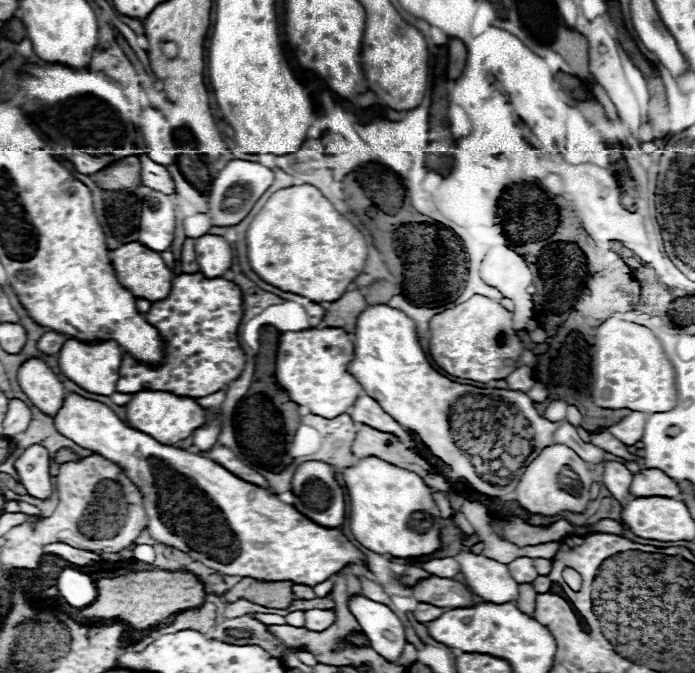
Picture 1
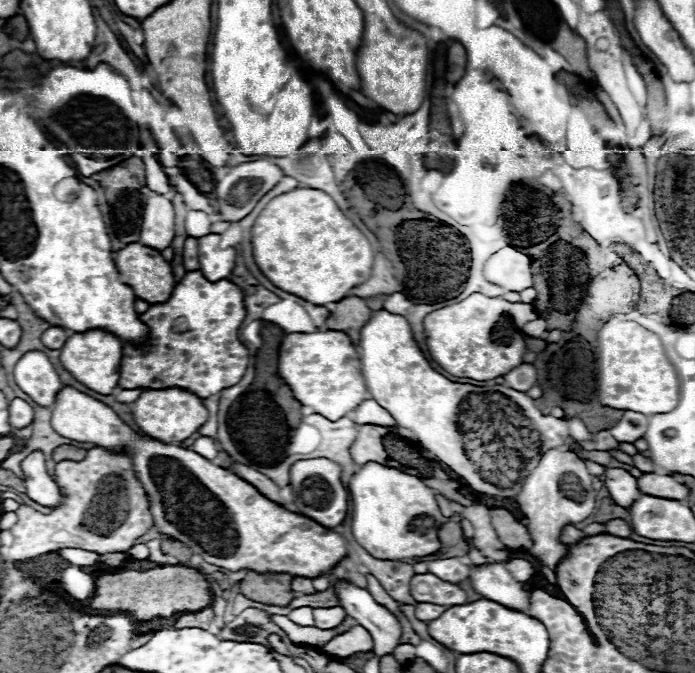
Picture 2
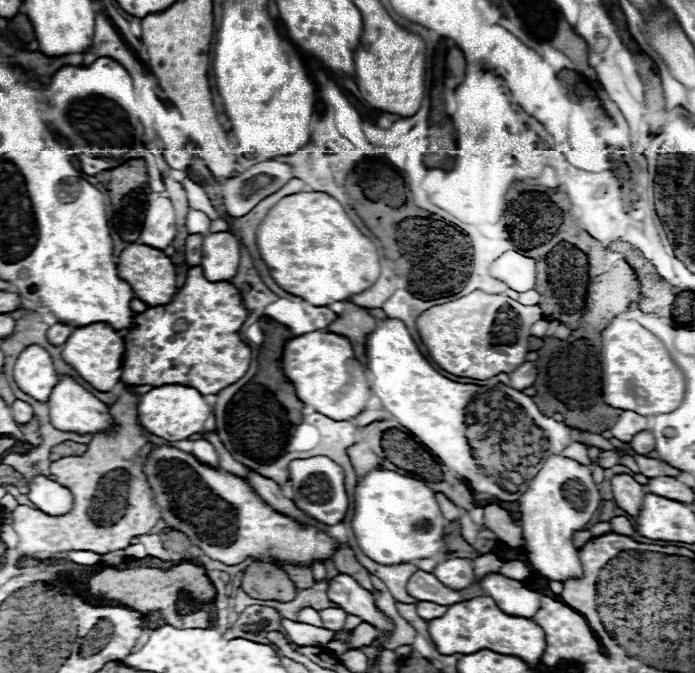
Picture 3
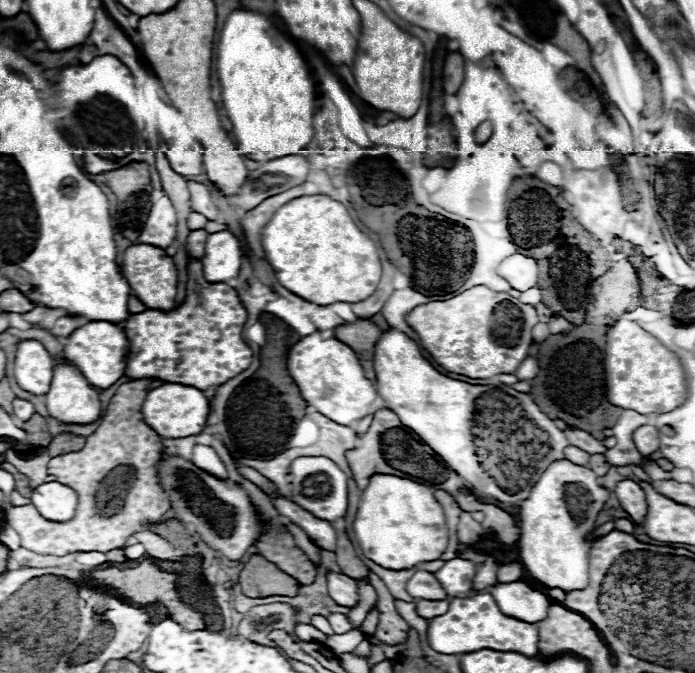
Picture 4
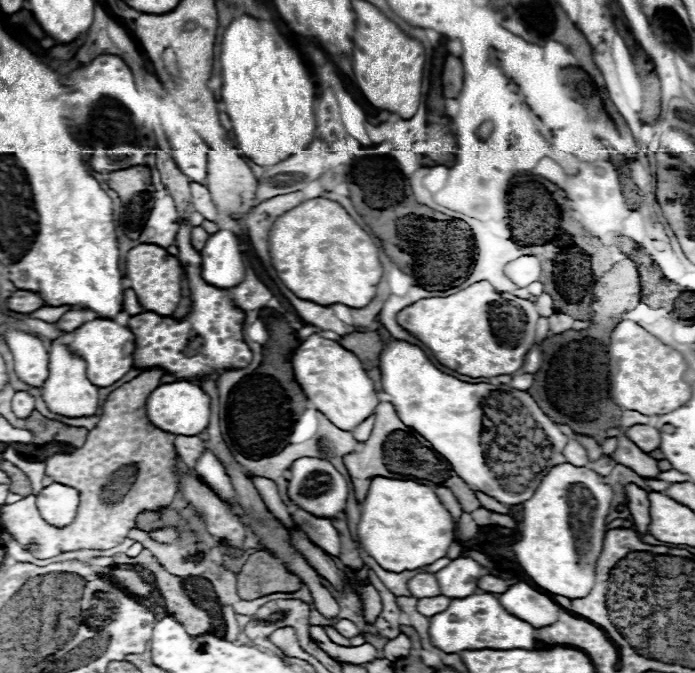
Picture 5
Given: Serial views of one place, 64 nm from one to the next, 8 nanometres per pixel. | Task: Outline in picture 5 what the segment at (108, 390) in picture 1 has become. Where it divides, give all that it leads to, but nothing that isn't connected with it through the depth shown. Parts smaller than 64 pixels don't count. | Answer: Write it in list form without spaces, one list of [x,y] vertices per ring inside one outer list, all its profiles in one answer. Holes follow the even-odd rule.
[[[94,318],[74,330],[74,340],[72,340],[70,348],[76,350],[86,360],[88,380],[94,386],[104,388],[104,386],[110,386],[116,380],[120,380],[132,368],[132,352],[136,348],[134,342],[136,342],[136,338],[132,336],[132,330],[128,326],[120,326],[114,320]]]

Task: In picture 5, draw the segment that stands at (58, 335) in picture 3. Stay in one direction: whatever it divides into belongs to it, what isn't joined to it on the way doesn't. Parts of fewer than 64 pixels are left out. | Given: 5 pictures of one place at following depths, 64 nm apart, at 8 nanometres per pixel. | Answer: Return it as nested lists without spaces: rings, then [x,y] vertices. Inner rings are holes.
[[[68,310],[60,320],[58,320],[58,326],[60,330],[64,332],[72,332],[76,330],[78,326],[82,326],[84,322],[92,320],[96,314],[94,312],[84,312],[84,310]]]

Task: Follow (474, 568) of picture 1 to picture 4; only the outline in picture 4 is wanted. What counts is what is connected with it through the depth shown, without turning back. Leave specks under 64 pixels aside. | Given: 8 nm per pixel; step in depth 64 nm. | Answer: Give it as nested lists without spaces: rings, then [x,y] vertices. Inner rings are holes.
[[[520,580],[508,584],[500,582],[498,586],[488,588],[486,592],[494,596],[496,604],[504,614],[514,616],[518,620],[536,624],[548,616],[548,608],[550,608],[548,596],[544,596],[538,590],[532,590],[528,584]]]

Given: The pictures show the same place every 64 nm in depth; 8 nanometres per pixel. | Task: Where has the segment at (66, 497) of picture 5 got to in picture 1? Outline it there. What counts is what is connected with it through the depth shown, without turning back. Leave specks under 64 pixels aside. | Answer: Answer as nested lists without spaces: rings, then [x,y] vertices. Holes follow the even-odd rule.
[[[30,446],[18,460],[16,470],[20,474],[20,482],[28,490],[30,496],[38,500],[48,500],[54,492],[52,480],[50,480],[50,454],[44,446]]]

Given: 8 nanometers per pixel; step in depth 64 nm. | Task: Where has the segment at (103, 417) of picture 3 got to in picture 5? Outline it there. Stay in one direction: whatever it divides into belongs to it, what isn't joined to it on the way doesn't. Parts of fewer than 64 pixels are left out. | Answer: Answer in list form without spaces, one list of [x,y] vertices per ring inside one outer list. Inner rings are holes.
[[[52,340],[48,348],[48,380],[42,386],[42,396],[48,408],[56,414],[64,416],[92,416],[98,408],[98,386],[94,386],[86,376],[86,364],[82,356],[72,354],[68,344],[62,344],[60,340]]]

